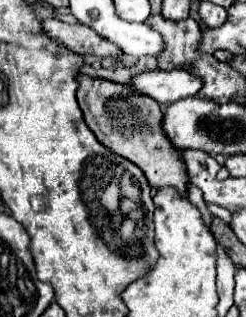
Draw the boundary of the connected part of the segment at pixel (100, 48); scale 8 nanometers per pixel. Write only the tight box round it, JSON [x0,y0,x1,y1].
[41,18,121,58]

